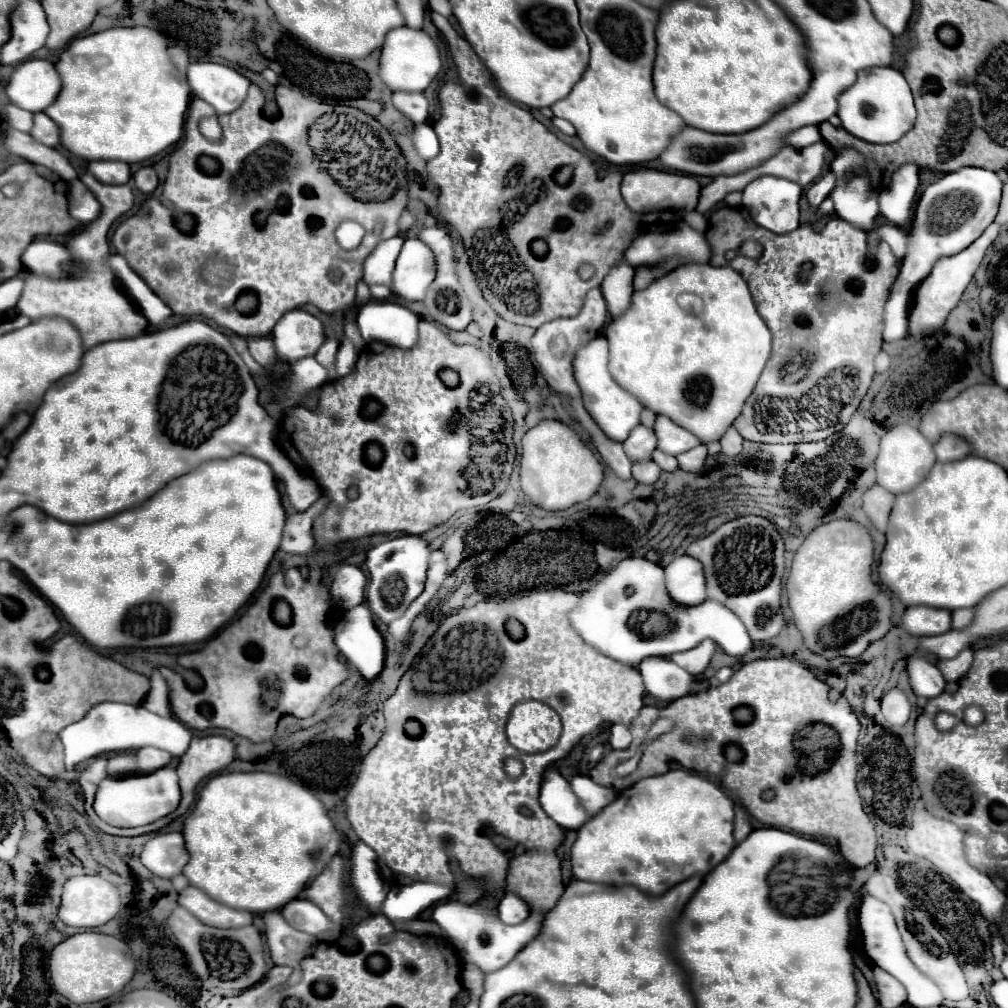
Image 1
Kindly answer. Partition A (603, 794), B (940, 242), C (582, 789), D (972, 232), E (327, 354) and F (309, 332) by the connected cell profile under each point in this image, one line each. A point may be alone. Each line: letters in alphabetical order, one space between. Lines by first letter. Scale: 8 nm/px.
A C
B D
E
F

